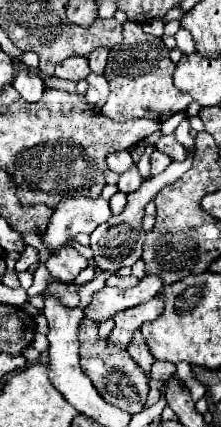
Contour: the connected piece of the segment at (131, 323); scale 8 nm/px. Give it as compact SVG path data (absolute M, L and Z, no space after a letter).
M161 294L155 296L153 300L145 302L145 304L133 306L133 308L129 308L129 310L121 310L119 314L113 316L115 328L113 328L113 332L109 334L107 342L109 342L111 346L117 346L117 348L127 350L127 346L131 344L131 338L133 338L135 330L139 330L143 322L155 320L161 312L163 312L163 296L161 296Z

